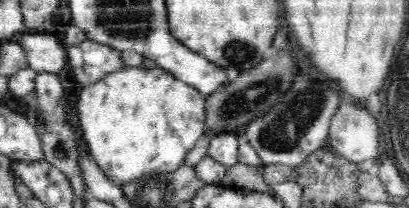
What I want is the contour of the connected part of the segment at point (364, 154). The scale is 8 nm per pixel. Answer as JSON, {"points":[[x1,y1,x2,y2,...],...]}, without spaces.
{"points":[[342,102,330,120,329,132,324,143,328,150,351,163,381,157,379,122,367,107]]}

